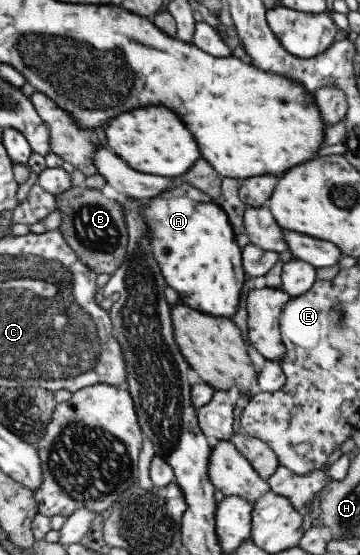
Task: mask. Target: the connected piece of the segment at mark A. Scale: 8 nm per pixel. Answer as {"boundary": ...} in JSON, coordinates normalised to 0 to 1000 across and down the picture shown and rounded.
{"boundary":[[[472,321],[472,326],[478,326],[472,339],[456,342],[456,346],[439,348],[433,357],[422,357],[422,364],[411,362],[411,375],[406,375],[411,413],[417,413],[411,434],[417,434],[417,445],[422,445],[422,463],[433,467],[433,476],[444,485],[444,494],[456,499],[458,510],[472,515],[478,523],[489,524],[500,548],[522,551],[533,555],[533,559],[544,559],[561,566],[578,566],[578,569],[594,573],[642,573],[650,562],[656,562],[667,541],[667,523],[672,523],[672,512],[678,512],[683,497],[678,497],[678,488],[672,486],[667,447],[656,441],[653,422],[644,418],[633,391],[603,364],[592,364],[583,355],[558,348],[550,341],[533,339],[514,324],[503,321]]]}

